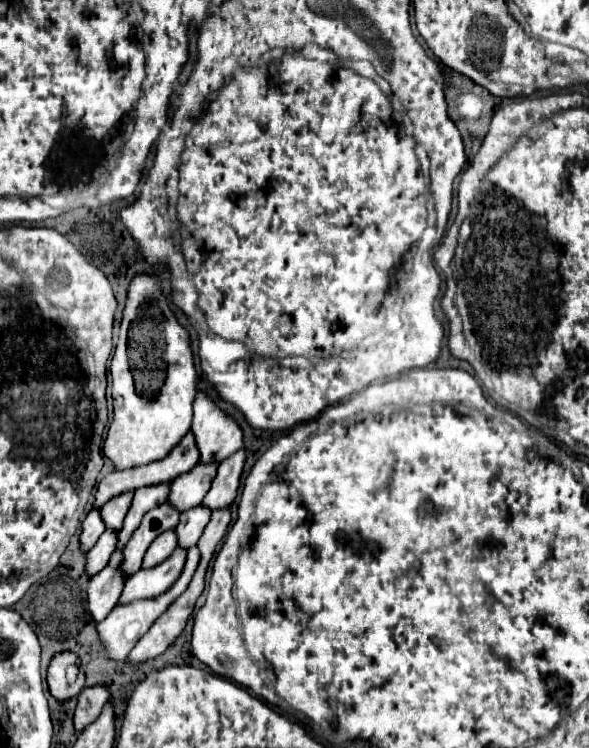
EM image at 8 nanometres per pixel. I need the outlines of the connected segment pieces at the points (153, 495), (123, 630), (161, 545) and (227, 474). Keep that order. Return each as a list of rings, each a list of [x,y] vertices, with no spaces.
[[[143,486],[141,490],[135,490],[133,504],[131,504],[129,514],[127,514],[125,522],[123,522],[123,528],[119,532],[117,548],[123,548],[127,544],[133,530],[139,526],[143,514],[149,512],[151,508],[163,504],[167,498],[169,498],[169,486]]]
[[[193,546],[189,548],[189,554],[187,554],[187,562],[185,562],[185,568],[181,572],[181,576],[177,578],[177,582],[173,582],[173,586],[161,594],[161,598],[147,598],[147,600],[141,600],[141,602],[129,602],[129,606],[115,606],[109,616],[105,618],[105,622],[99,622],[97,624],[97,630],[99,630],[99,636],[105,644],[105,650],[107,650],[107,656],[109,658],[115,658],[115,660],[123,660],[127,658],[127,654],[133,650],[133,646],[139,642],[139,638],[151,628],[151,624],[169,608],[169,604],[187,588],[187,584],[191,582],[191,576],[195,572],[199,564],[199,548]]]
[[[167,530],[167,532],[159,534],[151,542],[151,546],[149,546],[149,550],[143,558],[143,568],[151,568],[151,566],[161,564],[175,548],[177,548],[177,534],[173,534],[173,530]]]
[[[241,448],[237,454],[233,454],[233,458],[225,458],[225,462],[221,462],[217,476],[213,478],[211,490],[207,492],[203,500],[205,506],[215,510],[215,508],[225,508],[235,500],[245,458],[247,458],[247,450]]]

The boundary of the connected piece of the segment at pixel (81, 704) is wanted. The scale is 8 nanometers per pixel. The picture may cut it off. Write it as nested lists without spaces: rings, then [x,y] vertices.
[[[105,686],[83,688],[79,698],[77,698],[75,730],[81,732],[87,724],[91,724],[101,714],[101,708],[107,700],[109,700],[109,690],[105,690]]]

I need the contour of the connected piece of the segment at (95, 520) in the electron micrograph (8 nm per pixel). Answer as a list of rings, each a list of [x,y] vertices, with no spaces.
[[[91,510],[87,514],[87,518],[83,520],[83,532],[79,536],[81,540],[81,548],[87,552],[93,548],[93,544],[99,540],[99,536],[105,530],[105,522],[101,522],[101,512],[99,510]]]

